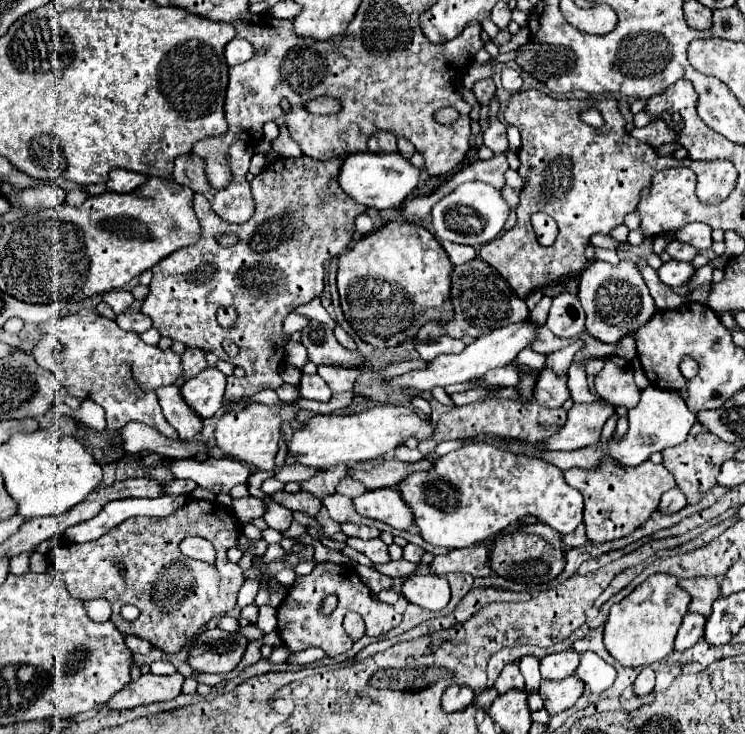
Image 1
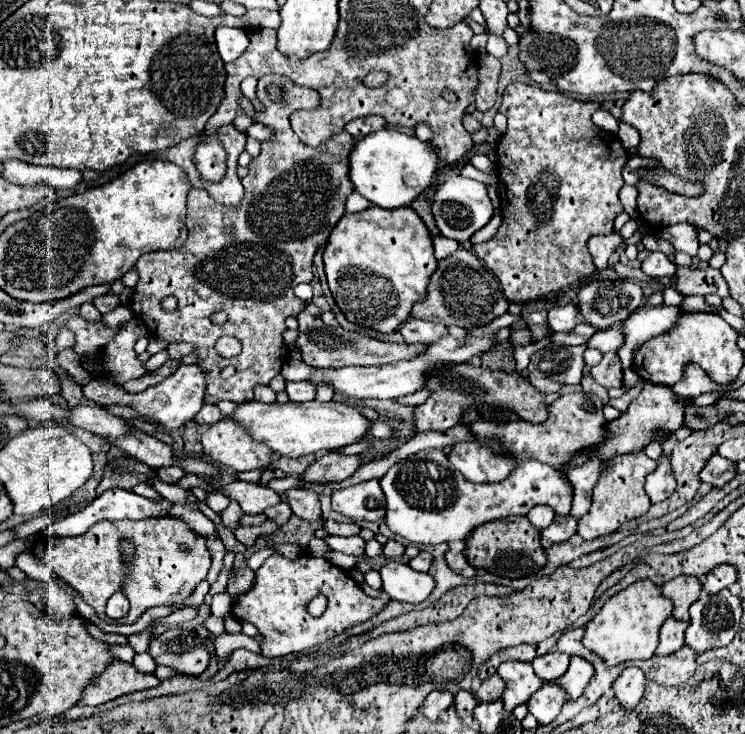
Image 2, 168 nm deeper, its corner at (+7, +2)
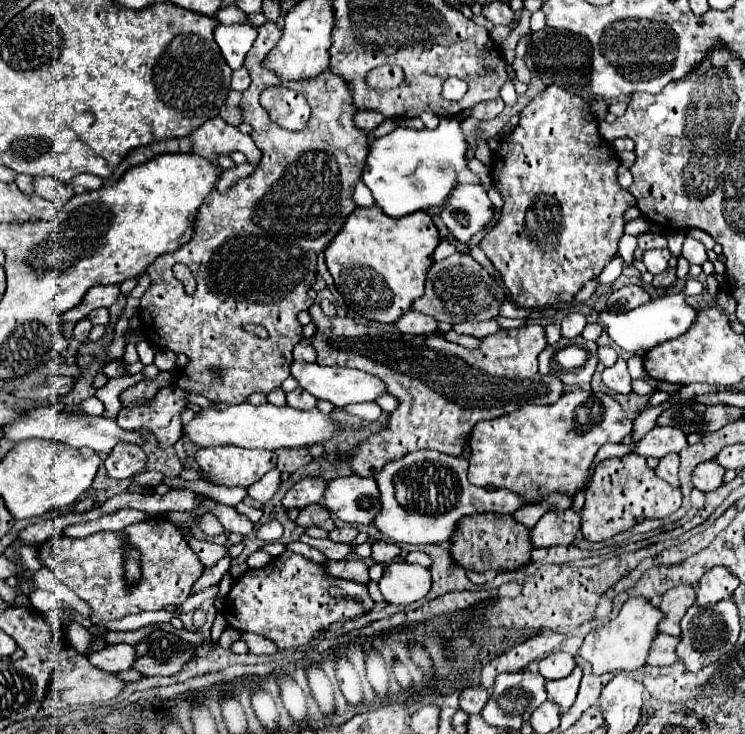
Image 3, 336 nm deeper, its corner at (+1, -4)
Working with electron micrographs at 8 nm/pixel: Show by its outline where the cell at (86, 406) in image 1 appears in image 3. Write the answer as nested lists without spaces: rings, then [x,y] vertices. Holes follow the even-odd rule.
[[[170,385],[164,387],[162,391],[158,391],[152,399],[148,399],[146,403],[130,403],[124,405],[116,417],[118,425],[122,429],[146,429],[150,433],[154,433],[154,437],[158,439],[160,447],[170,447],[174,445],[180,437],[182,437],[182,411],[188,407],[188,399],[186,399],[186,391],[178,385]]]

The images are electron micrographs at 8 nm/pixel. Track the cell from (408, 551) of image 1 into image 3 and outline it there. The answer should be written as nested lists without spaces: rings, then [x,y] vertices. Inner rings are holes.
[[[378,541],[378,543],[372,545],[372,561],[374,561],[374,563],[388,565],[388,563],[392,563],[398,555],[400,555],[400,547],[398,547],[396,543]]]

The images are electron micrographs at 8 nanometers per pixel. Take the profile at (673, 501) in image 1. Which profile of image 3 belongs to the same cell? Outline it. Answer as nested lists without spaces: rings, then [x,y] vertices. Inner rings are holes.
[[[670,453],[666,457],[660,459],[660,465],[656,467],[656,475],[660,479],[664,479],[666,483],[670,483],[672,487],[678,487],[678,455]]]

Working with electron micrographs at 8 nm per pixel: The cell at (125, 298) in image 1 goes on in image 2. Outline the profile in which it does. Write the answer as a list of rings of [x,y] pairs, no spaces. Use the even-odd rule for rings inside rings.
[[[104,295],[104,297],[98,297],[96,301],[94,301],[94,305],[96,305],[96,309],[100,311],[100,313],[108,313],[108,311],[112,311],[112,309],[116,309],[118,305],[120,305],[120,299],[116,297],[116,295]]]

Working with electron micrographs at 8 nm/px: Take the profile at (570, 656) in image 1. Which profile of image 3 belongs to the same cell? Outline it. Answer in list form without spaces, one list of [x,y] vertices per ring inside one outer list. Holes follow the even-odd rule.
[[[558,651],[558,653],[550,653],[548,657],[544,657],[544,659],[540,661],[538,671],[540,671],[540,675],[542,675],[544,679],[554,681],[554,679],[564,679],[564,677],[568,677],[574,667],[576,667],[574,657],[568,655],[568,653]]]

